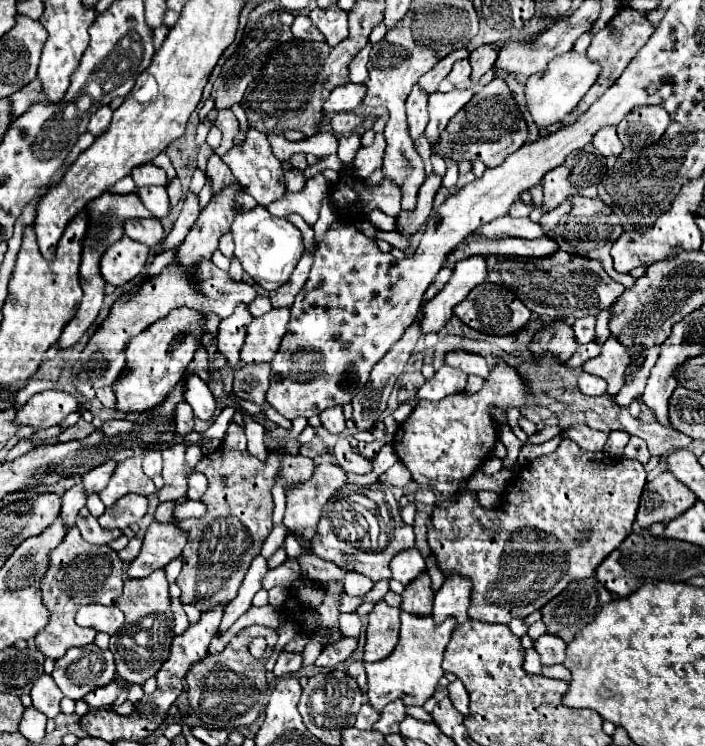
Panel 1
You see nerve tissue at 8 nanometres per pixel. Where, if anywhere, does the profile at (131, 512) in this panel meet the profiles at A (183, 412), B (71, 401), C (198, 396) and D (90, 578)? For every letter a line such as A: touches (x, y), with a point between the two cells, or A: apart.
A: apart
B: apart
C: apart
D: apart

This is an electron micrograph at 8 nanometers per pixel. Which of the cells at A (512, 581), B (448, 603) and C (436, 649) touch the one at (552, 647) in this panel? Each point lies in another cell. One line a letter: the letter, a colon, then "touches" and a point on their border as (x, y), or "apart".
A: apart
B: apart
C: apart

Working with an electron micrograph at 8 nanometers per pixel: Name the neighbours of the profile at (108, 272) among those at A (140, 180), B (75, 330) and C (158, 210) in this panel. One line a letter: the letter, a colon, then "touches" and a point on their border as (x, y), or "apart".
A: apart
B: touches (102, 256)
C: apart

